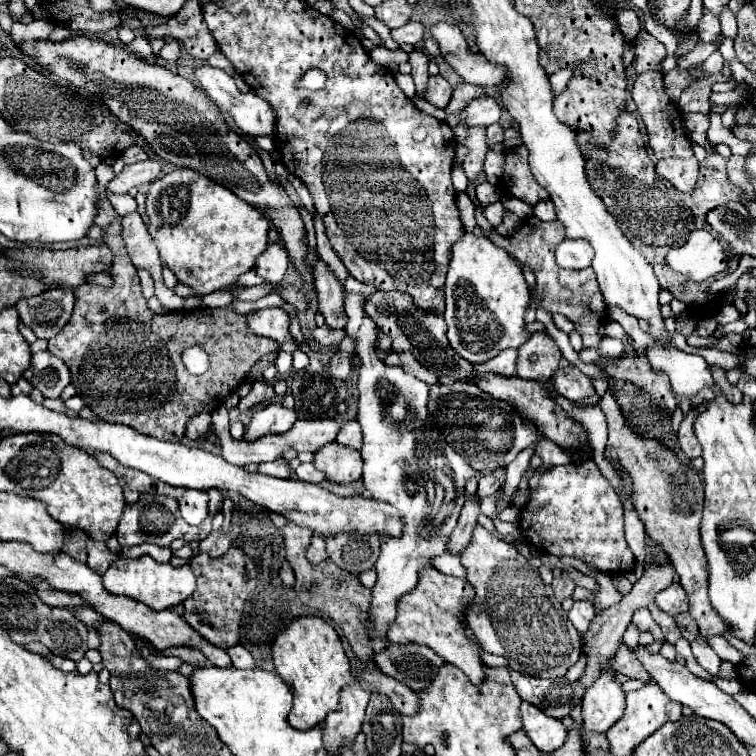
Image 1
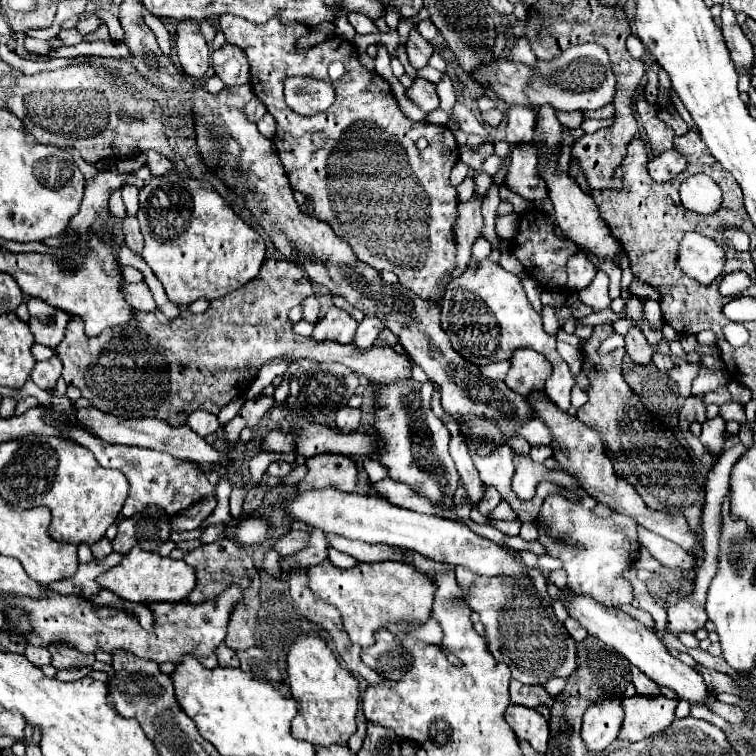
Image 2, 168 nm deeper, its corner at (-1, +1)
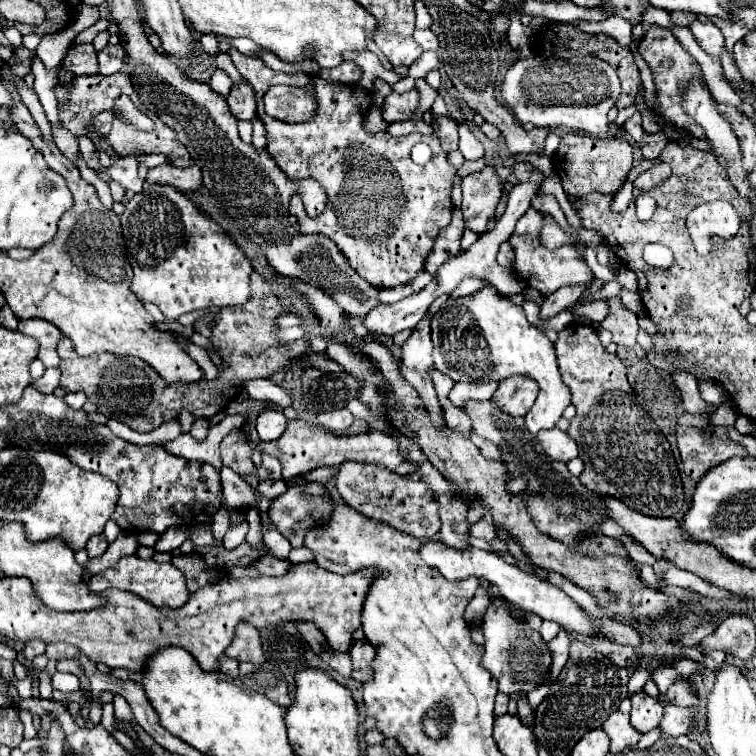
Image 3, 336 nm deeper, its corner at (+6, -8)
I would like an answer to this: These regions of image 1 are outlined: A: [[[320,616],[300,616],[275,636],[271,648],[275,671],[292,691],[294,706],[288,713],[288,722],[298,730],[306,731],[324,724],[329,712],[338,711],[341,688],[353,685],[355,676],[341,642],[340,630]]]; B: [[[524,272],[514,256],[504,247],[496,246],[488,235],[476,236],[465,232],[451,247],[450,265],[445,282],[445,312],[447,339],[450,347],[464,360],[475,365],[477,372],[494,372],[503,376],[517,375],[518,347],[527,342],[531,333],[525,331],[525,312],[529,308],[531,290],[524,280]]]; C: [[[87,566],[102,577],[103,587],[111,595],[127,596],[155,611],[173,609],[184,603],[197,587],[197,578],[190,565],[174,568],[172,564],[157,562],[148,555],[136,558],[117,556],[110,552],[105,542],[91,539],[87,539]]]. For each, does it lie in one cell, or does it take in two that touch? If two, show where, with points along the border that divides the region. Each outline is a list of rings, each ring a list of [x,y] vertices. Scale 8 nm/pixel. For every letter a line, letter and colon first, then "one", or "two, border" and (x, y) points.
A: one
B: two, border (516, 349), (506, 348), (482, 363), (475, 365)
C: two, border (118, 556), (107, 567), (100, 576)

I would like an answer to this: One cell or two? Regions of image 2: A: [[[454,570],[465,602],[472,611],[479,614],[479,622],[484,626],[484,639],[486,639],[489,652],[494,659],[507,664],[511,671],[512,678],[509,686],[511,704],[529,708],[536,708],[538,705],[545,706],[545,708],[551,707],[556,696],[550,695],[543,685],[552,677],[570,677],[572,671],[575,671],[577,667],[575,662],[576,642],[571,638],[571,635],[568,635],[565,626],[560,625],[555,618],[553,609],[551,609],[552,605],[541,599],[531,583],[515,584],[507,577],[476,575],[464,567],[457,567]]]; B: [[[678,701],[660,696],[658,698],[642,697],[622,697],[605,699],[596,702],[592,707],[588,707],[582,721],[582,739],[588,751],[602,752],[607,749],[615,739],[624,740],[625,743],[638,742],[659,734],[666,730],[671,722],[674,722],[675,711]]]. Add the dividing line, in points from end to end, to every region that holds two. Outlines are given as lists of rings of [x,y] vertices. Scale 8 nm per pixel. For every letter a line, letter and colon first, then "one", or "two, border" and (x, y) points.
A: two, border (512, 678), (525, 684), (540, 684), (542, 686)
B: two, border (621, 699), (620, 707), (623, 712), (623, 719), (618, 737)

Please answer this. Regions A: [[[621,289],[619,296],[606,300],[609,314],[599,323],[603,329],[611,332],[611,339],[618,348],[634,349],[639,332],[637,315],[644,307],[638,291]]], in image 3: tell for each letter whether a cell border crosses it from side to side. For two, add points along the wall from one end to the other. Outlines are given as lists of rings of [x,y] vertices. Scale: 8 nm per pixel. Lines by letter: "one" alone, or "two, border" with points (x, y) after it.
A: two, border (619, 296), (621, 304), (636, 315)

